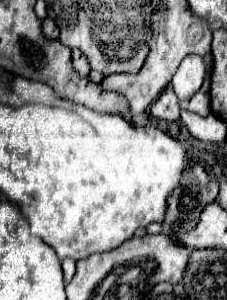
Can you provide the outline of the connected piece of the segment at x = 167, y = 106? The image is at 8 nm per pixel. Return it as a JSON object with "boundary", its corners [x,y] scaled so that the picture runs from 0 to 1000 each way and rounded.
{"boundary":[[[736,290],[700,330],[665,350],[665,383],[692,390],[692,397],[718,397],[718,403],[789,403],[789,377],[797,377],[797,357],[789,357],[789,337],[780,337],[780,317],[753,303],[753,290]]]}

